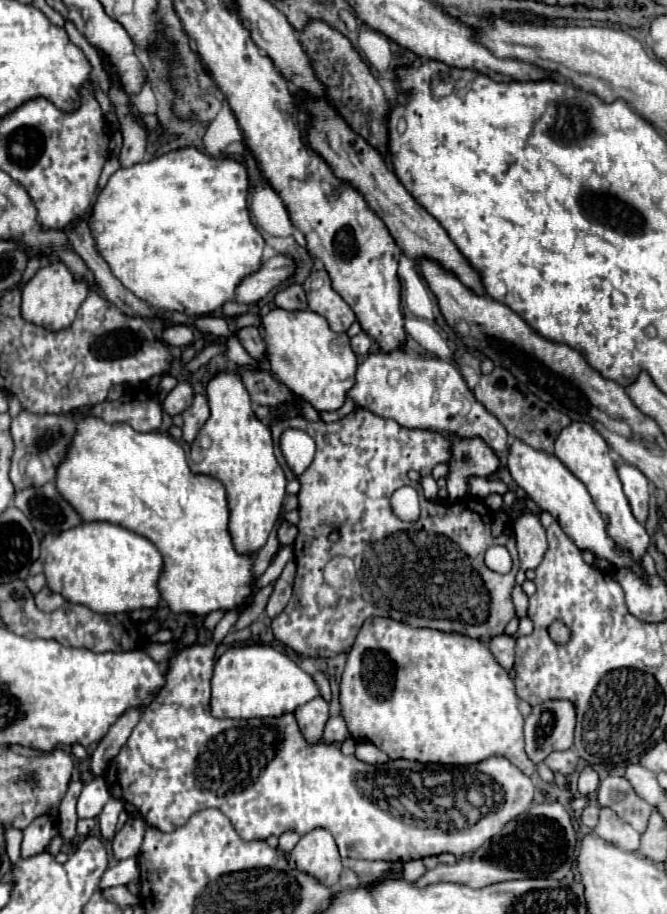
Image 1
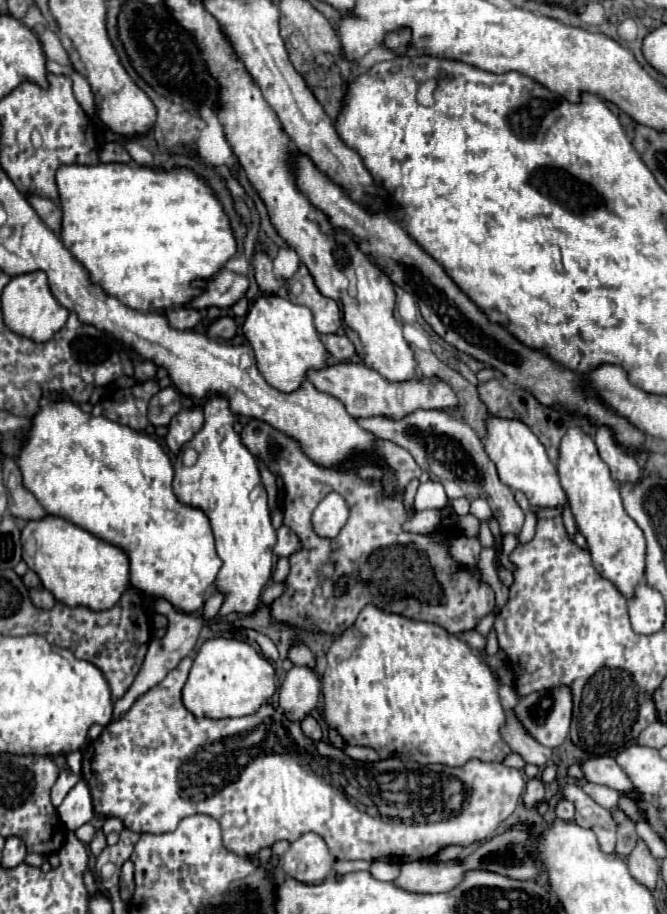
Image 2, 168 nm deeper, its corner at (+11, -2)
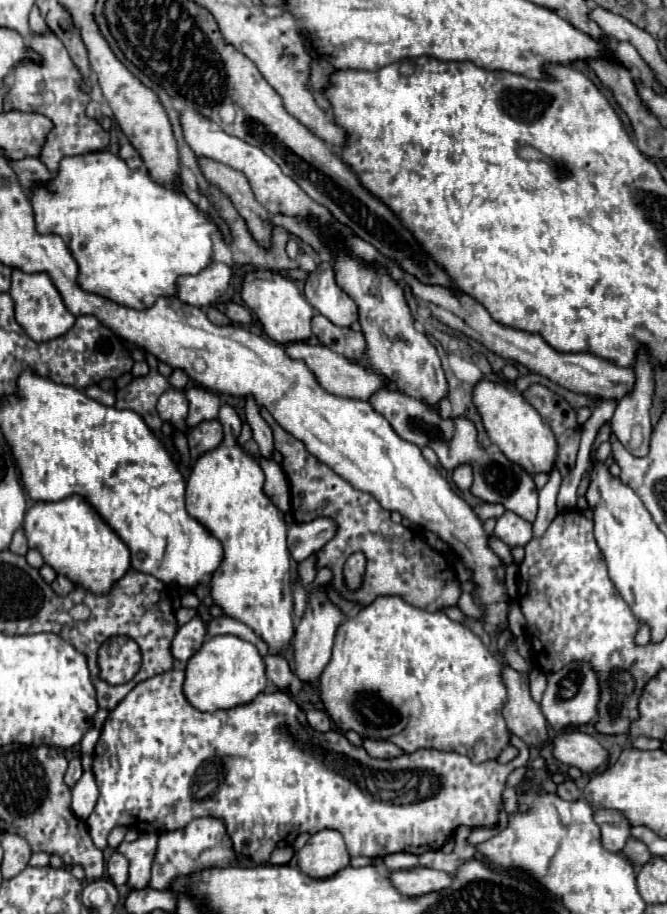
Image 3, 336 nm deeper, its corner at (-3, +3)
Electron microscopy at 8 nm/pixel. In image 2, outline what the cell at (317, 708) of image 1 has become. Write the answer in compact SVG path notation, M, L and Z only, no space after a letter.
M293 666L279 690L279 706L289 720L301 722L319 700L321 684L319 670L311 666Z

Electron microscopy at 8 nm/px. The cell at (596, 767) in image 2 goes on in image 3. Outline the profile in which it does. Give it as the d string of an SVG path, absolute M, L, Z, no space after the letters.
M569 731L553 739L553 753L559 761L579 767L583 773L593 773L611 763L609 751L591 735Z

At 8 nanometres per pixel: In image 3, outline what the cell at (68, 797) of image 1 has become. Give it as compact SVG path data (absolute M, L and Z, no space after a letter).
M81 759L69 761L69 769L67 769L67 773L65 773L65 783L67 783L69 787L73 787L73 785L81 779L81 773L83 773L83 769L81 769Z

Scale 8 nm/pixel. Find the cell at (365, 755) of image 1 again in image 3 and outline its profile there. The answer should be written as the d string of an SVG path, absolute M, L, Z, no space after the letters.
M365 739L363 741L363 749L371 755L371 757L379 757L379 759L393 759L399 757L403 751L393 745L391 741L373 741L373 739Z

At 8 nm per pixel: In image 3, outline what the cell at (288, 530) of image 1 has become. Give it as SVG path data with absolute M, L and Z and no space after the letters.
M319 517L311 523L293 523L289 527L287 545L295 561L305 561L319 551L335 535L335 523L327 517Z

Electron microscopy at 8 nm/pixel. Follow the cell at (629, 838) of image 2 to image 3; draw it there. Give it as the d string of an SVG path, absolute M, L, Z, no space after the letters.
M635 837L627 839L627 845L623 847L623 855L635 865L645 865L651 859L651 853L649 853L647 845L643 841L635 839Z

